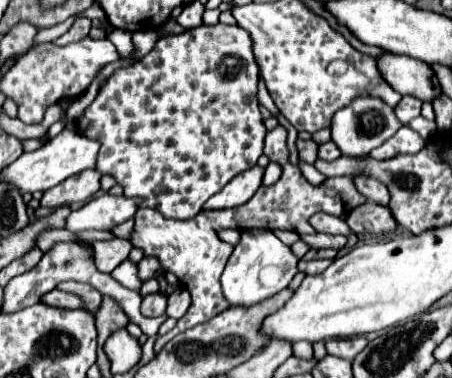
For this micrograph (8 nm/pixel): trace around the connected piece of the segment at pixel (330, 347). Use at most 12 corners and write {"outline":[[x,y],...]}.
{"outline":[[366,337],[326,341],[326,351],[354,359],[368,345]]}

